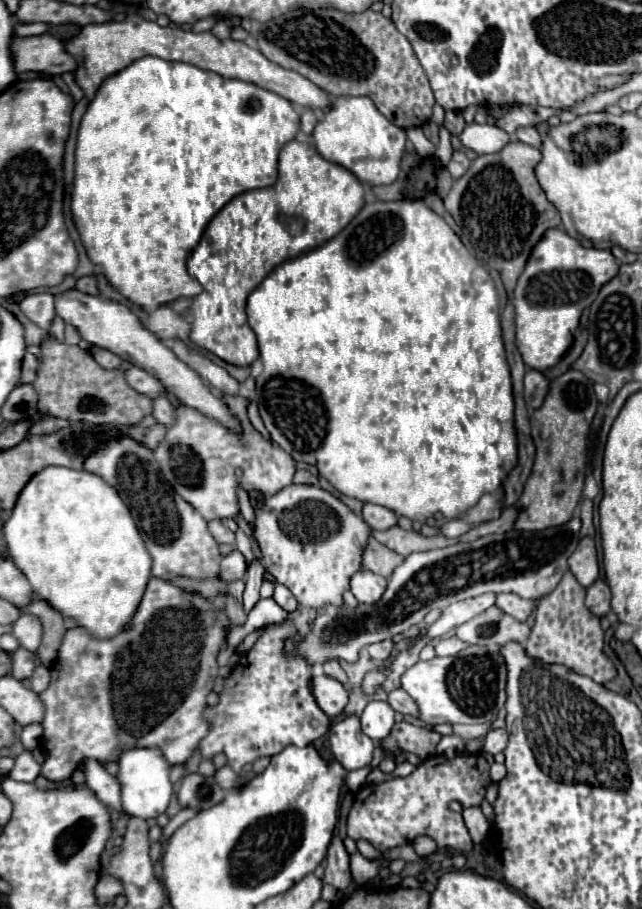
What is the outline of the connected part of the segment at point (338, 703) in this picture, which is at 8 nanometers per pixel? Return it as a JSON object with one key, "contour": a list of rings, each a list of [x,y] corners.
{"contour":[[[314,675],[310,679],[310,689],[312,695],[318,703],[318,707],[330,717],[338,717],[344,713],[344,707],[348,703],[348,691],[344,689],[344,685],[328,675]]]}

